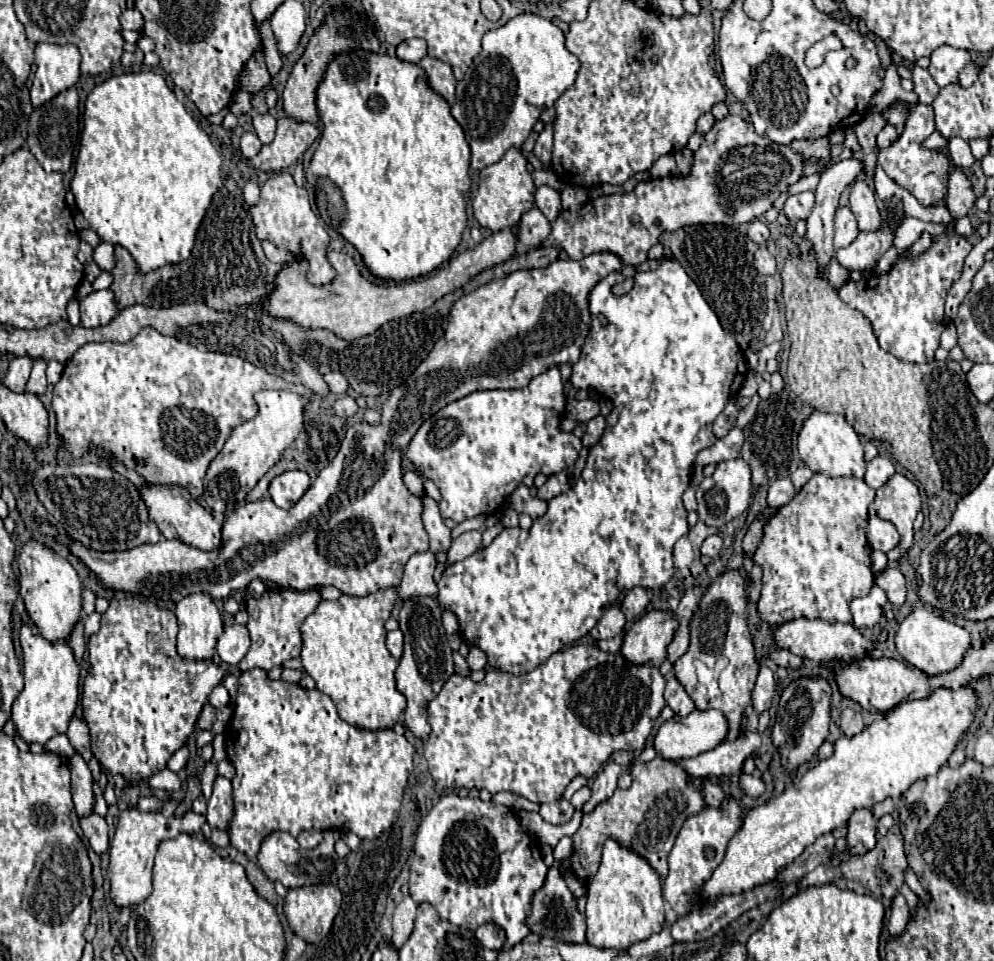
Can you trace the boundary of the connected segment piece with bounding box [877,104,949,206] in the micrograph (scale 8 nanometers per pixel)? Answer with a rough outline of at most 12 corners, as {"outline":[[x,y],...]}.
{"outline":[[917,104],[903,134],[877,152],[895,184],[931,206],[947,188],[949,160],[921,148],[933,108]]}

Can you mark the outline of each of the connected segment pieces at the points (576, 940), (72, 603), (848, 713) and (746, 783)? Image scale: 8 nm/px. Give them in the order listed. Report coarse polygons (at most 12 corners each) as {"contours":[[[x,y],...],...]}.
{"contours":[[[553,862],[525,920],[533,934],[583,944],[585,914]],[[37,540],[17,562],[21,596],[41,636],[67,638],[81,582]],[[851,708],[841,714],[841,730],[847,736],[865,728],[863,718]],[[741,774],[739,784],[749,798],[766,790],[761,778]]]}

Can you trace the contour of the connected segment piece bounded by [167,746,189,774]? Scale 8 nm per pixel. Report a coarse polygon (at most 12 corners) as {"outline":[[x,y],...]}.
{"outline":[[187,746],[179,748],[167,768],[179,772],[189,756]]}

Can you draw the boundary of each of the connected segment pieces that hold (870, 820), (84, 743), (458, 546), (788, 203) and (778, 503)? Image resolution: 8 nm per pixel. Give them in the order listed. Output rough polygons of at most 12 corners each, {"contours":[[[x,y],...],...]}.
{"contours":[[[871,808],[851,814],[847,846],[865,854],[875,846],[875,816]],[[73,716],[67,736],[73,748],[91,758],[89,726]],[[469,530],[455,538],[447,566],[471,556],[481,544],[481,532]],[[813,192],[789,196],[783,214],[789,222],[807,218],[813,210]],[[779,478],[769,486],[767,506],[780,508],[795,496],[789,478]]]}

